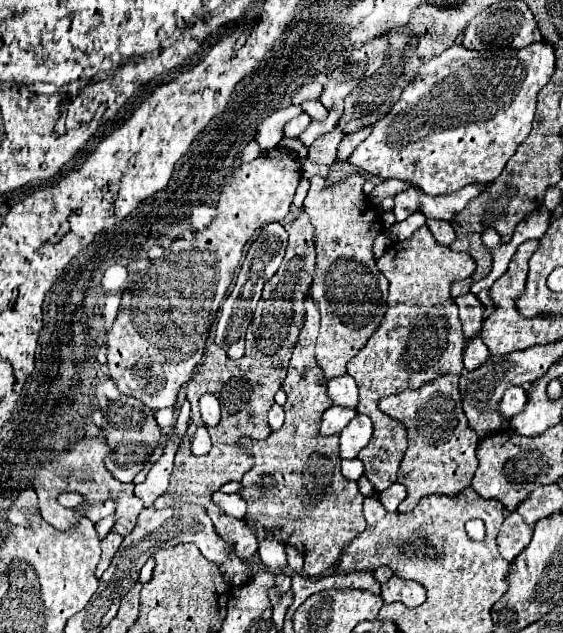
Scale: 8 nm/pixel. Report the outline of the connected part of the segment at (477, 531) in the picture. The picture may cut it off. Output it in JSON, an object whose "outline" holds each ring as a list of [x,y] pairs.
{"outline":[[[471,519],[465,524],[466,533],[476,541],[481,541],[485,537],[485,526],[481,519]]]}

